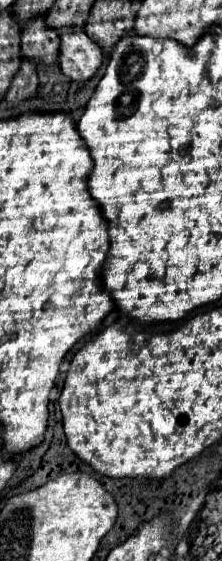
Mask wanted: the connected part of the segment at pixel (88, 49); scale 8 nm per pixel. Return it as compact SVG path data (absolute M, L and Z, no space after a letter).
M85 32L61 34L61 72L79 88L97 74L101 64L103 52Z

